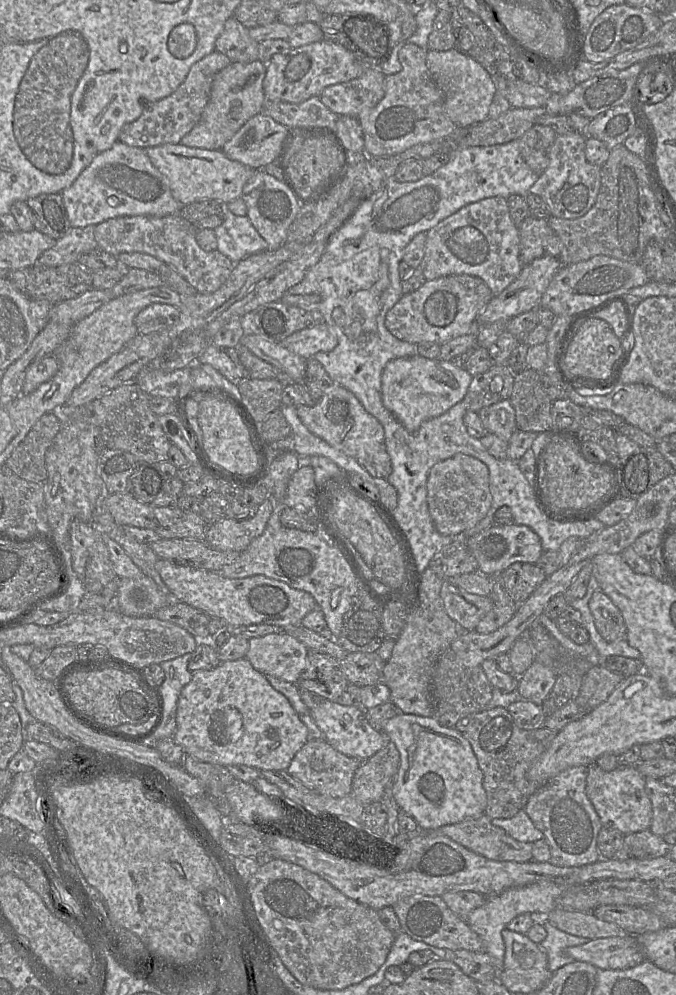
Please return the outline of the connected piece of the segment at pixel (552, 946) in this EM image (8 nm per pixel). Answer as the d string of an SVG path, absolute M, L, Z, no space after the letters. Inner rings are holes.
M532 914L534 924L543 926L547 932L546 938L538 945L547 955L548 969L551 972L555 972L561 967L575 961L573 957L567 954L568 947L583 945L589 940L559 930L546 921L546 916L543 914Z

